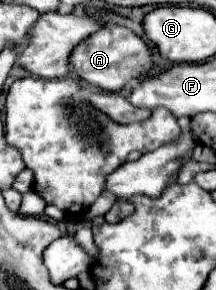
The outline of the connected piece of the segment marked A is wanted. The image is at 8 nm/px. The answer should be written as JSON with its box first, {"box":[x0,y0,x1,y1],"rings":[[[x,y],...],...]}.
{"box":[70,26,152,92],"rings":[[[102,26],[96,34],[80,42],[70,54],[70,68],[78,74],[80,80],[98,86],[106,92],[118,92],[126,84],[146,76],[146,70],[152,66],[150,50],[144,38],[136,36],[124,26]]]}

